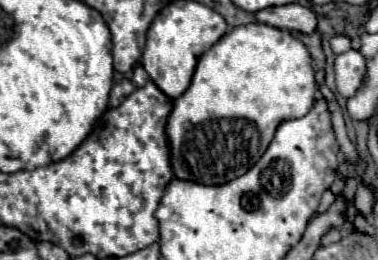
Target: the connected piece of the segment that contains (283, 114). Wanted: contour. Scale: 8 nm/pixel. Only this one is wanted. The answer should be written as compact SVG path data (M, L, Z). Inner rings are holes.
M267 24L237 26L201 56L191 86L173 102L167 140L175 178L221 186L243 176L259 162L281 122L311 110L315 90L315 70L303 42Z

